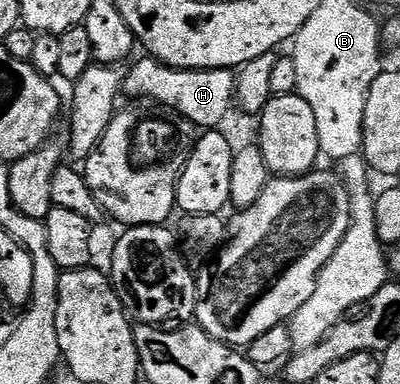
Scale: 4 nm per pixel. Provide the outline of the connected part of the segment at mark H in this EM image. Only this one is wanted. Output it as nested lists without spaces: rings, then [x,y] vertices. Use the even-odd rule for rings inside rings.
[[[144,58],[125,73],[124,95],[138,101],[151,100],[155,104],[178,112],[198,129],[213,130],[225,120],[225,115],[235,108],[237,82],[227,68],[172,68],[158,60]]]

